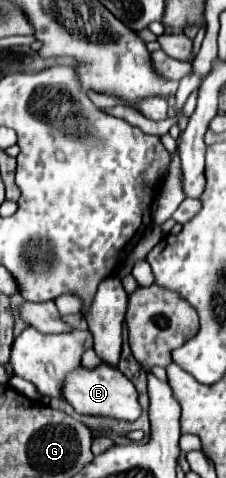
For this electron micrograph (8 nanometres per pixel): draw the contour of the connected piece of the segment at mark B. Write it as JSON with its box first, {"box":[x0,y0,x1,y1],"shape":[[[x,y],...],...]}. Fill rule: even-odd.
{"box":[63,364,143,422],"shape":[[[101,364],[95,370],[85,370],[85,368],[75,370],[75,374],[69,374],[69,380],[63,384],[63,394],[67,394],[67,402],[75,408],[75,412],[85,416],[103,416],[103,418],[135,422],[143,414],[143,408],[139,404],[139,394],[133,382],[121,370],[109,364]]]}

